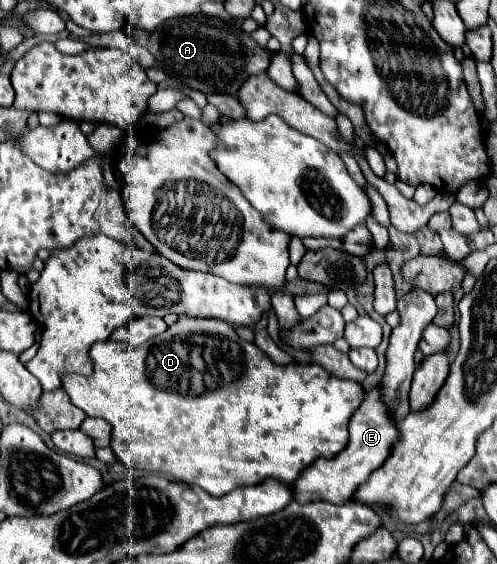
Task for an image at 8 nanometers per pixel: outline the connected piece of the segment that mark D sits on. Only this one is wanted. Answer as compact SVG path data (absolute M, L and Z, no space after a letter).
M187 315L179 317L165 333L145 341L143 345L139 345L135 349L125 347L121 351L121 343L103 341L103 343L95 343L91 347L89 357L93 363L93 373L91 375L65 373L61 377L61 387L69 395L71 403L75 407L79 407L81 411L85 411L87 417L101 417L111 425L111 449L117 455L117 459L123 461L129 469L165 473L165 475L171 475L175 481L199 485L201 489L205 489L213 497L221 497L225 493L231 493L235 487L259 485L267 477L273 477L273 479L279 479L285 483L295 483L299 473L303 469L307 469L315 459L335 457L341 449L345 449L345 443L349 443L347 425L349 425L349 419L353 415L353 409L357 409L357 405L361 403L361 393L363 393L363 387L359 383L337 379L337 377L329 375L325 369L321 369L319 365L297 365L297 363L275 365L257 345L239 339L229 323L217 321L217 319L193 319Z

